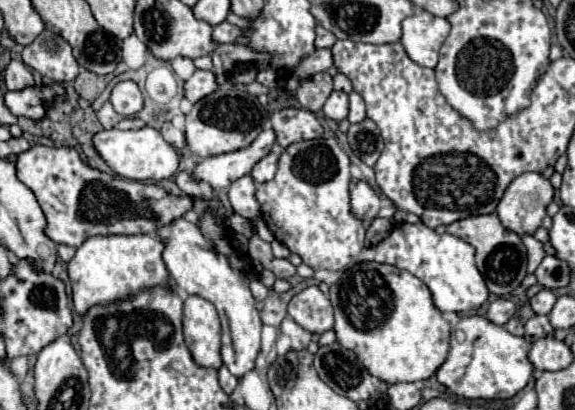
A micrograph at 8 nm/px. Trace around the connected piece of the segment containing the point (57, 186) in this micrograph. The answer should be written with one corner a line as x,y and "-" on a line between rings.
36,145
36,147
28,149
26,153
18,155
16,171
18,171
18,179
34,191
34,195
36,195
36,199
38,199
38,203
40,203
46,219
48,219
46,235
52,241
64,243
70,247
80,247
88,237
96,237
96,235
158,233
158,229
174,223
186,211
190,211
194,205
194,199
188,195
178,197
178,195
166,193
162,187
158,187
154,183
130,181
130,179
124,179
118,175
110,175
110,173
102,173
98,169
92,169
86,163
82,163
76,149
68,149
68,147

